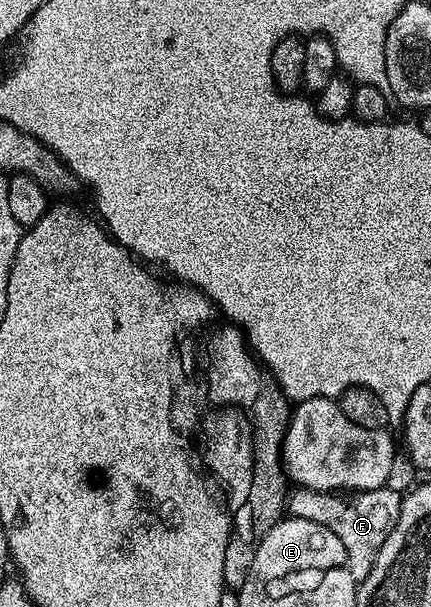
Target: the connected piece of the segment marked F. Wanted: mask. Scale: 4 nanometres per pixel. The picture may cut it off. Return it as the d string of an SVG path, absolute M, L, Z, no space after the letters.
M299 487L289 497L289 513L293 517L304 517L310 521L321 523L345 543L347 552L347 566L349 575L353 575L355 582L361 582L369 575L373 563L377 559L377 551L381 551L381 543L393 531L401 511L400 494L389 488L364 489L352 501L346 501L346 496L336 495L331 491L320 491Z

